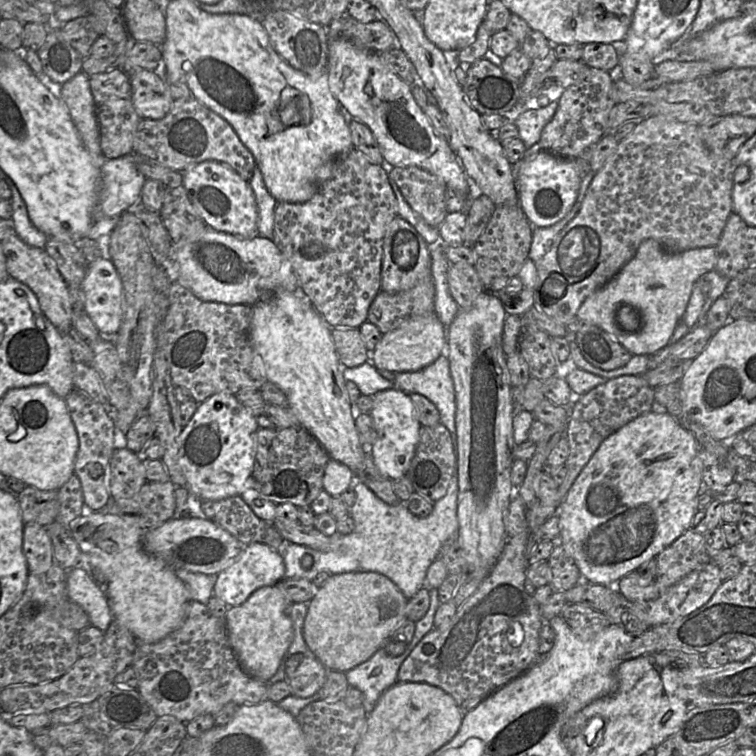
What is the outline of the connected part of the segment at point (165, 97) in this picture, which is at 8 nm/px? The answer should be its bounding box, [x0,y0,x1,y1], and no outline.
[129,69,173,120]

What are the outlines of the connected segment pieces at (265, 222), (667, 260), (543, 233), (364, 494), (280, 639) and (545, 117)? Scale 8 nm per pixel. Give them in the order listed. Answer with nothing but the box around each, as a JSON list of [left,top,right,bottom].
[[249,165,277,240],[576,238,716,356],[529,171,596,263],[281,470,458,599],[224,585,294,684],[514,101,558,148]]

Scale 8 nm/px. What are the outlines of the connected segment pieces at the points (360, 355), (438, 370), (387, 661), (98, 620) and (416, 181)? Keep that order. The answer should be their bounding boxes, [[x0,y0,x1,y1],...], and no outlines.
[[332,327,370,368],[393,354,456,441],[346,647,410,714],[67,568,113,632],[390,166,448,228]]

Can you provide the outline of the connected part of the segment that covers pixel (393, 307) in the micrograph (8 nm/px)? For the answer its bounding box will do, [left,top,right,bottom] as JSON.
[367,274,435,334]

